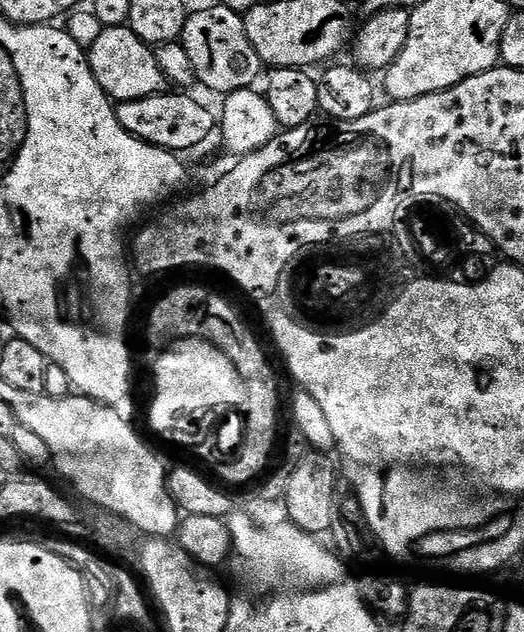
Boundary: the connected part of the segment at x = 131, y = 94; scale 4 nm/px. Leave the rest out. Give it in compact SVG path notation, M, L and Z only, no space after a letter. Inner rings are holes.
M129 26L104 28L87 52L87 60L91 64L93 78L97 78L101 90L112 101L140 100L168 91L165 74L161 74L161 66L157 66L154 47L137 38Z

